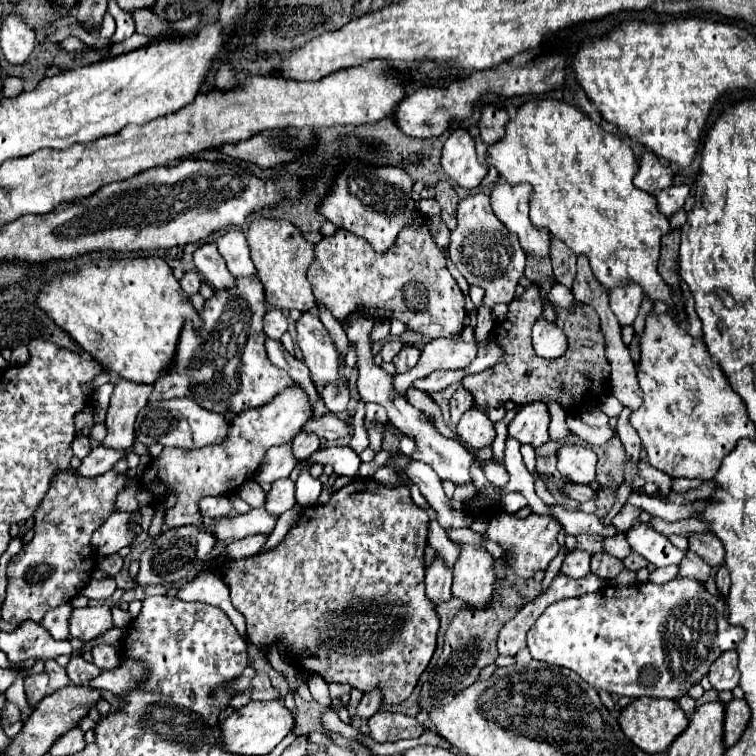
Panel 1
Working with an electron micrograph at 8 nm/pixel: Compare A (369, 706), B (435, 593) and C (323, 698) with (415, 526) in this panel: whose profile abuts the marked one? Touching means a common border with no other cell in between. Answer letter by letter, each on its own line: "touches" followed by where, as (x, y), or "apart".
A: touches (378, 692)
B: touches (424, 588)
C: touches (320, 677)

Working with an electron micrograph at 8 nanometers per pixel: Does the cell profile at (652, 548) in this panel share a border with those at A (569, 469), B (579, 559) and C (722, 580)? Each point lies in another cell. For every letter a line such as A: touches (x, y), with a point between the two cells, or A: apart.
A: apart
B: apart
C: apart

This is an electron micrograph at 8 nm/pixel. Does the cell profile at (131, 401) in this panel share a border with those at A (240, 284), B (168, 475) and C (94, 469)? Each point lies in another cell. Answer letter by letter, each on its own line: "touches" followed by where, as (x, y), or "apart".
A: touches (150, 393)
B: apart
C: touches (113, 448)

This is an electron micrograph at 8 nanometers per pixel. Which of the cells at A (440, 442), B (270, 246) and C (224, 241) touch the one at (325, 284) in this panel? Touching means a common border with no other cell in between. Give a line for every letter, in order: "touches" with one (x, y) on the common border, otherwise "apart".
A: touches (359, 313)
B: touches (307, 276)
C: apart

